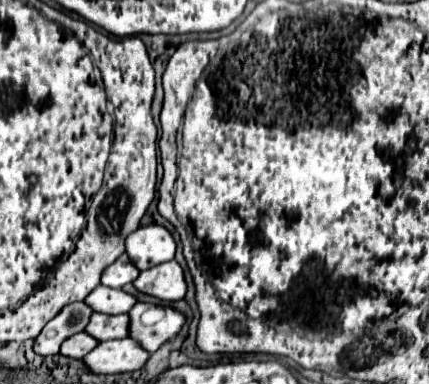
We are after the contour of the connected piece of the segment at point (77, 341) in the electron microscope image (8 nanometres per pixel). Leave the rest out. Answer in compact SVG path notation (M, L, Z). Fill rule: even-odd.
M76 333L70 335L62 347L60 347L60 355L64 357L74 357L74 359L82 359L86 353L90 353L90 349L94 349L98 345L98 341L94 337L90 337L88 333Z

